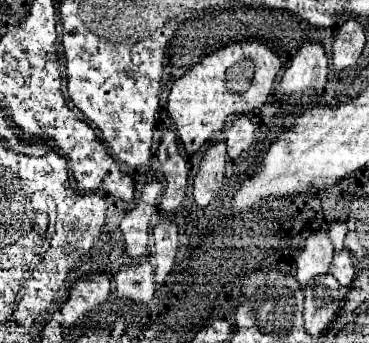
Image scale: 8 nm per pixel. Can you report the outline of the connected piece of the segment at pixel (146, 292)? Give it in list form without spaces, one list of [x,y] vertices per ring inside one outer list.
[[[148,262],[136,263],[136,267],[124,265],[115,277],[115,295],[127,299],[150,299],[154,291],[154,267]]]

